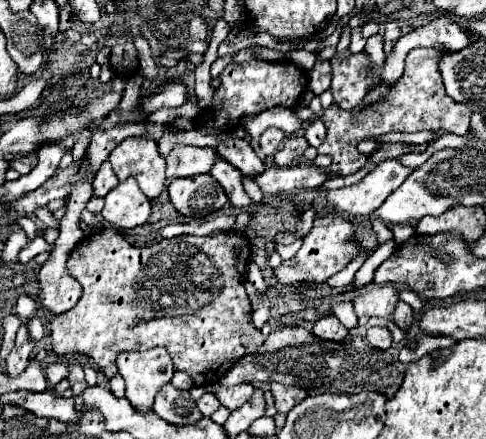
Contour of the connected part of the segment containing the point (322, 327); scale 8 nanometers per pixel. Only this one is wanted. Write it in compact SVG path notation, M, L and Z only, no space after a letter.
M334 315L316 321L314 323L314 335L322 341L336 341L336 343L344 343L350 337L348 329Z

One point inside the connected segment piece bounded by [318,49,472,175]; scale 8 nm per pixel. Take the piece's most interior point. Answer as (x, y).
(418, 102)

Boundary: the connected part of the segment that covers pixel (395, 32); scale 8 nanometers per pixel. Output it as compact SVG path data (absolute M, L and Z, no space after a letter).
M388 21L388 23L386 23L386 31L384 31L384 51L386 51L386 53L392 51L394 43L398 41L398 37L400 37L398 25L396 25L394 21Z

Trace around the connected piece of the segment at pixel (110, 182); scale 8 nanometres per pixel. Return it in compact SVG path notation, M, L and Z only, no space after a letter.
M106 161L100 167L100 171L98 171L96 179L94 179L94 195L96 197L106 197L106 193L112 191L112 187L116 187L116 183L118 183L118 177L114 175L110 161Z

